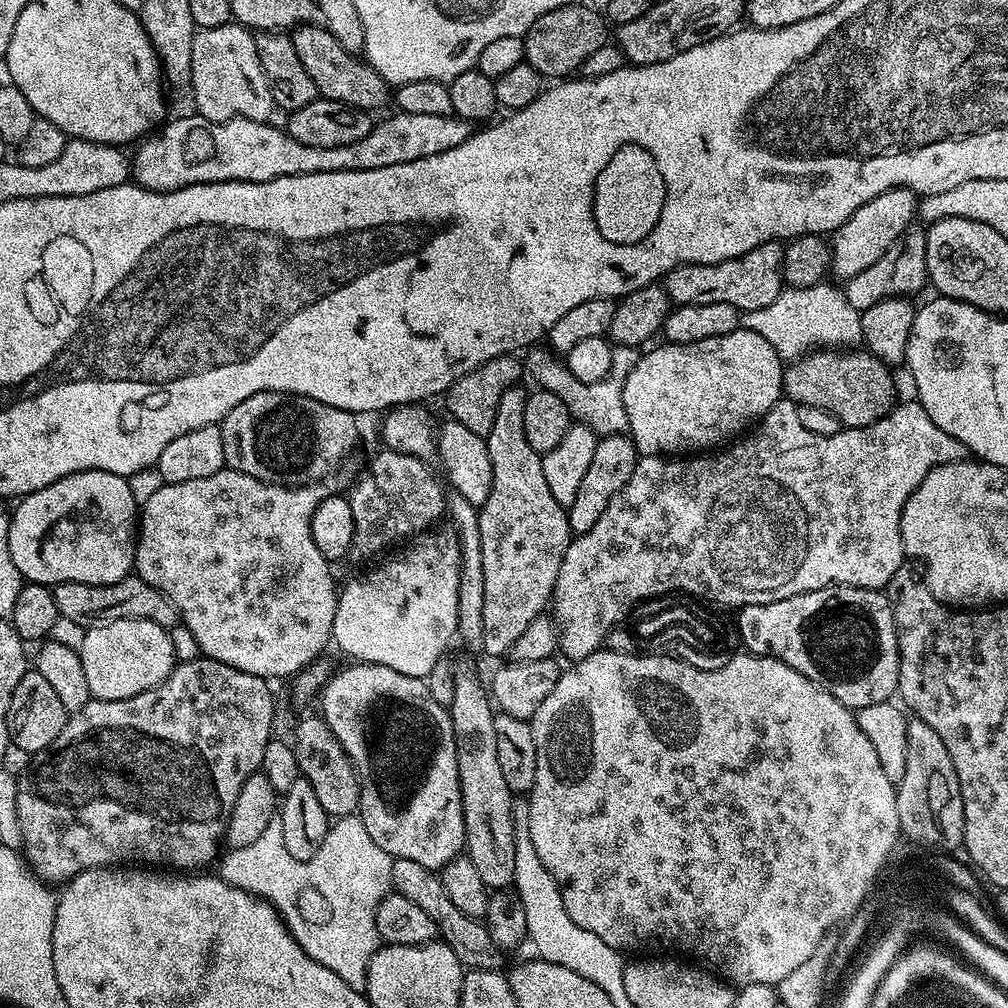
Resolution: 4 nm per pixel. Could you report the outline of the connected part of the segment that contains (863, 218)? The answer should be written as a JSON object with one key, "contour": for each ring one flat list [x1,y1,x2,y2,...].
{"contour":[[891,188,878,198,866,202,858,210,854,210,852,217,847,220,843,226,836,229,830,236,830,247,832,250,831,275,837,281,847,282,854,278,854,274,862,274,862,270,867,268,876,268,881,263,886,254,897,243,896,240,908,228,912,216,918,212,917,193,911,192,908,188]]}

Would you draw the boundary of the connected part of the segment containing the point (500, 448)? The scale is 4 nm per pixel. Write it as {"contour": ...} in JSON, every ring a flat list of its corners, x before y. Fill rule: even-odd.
{"contour":[[513,386,505,390,502,398,498,398,498,410,494,414,494,426,490,426,490,434,486,437,488,449,490,450,490,470,492,471,492,485,490,486,490,496,486,498,484,504,479,505,480,525,478,534,482,534,482,634,484,635,484,652,492,656,504,656,524,635,528,632,528,627,535,625,539,621,542,613,549,607,552,599,554,582,558,578,558,570,562,566,562,558,566,554,570,541,574,533,568,525,568,513,565,508,550,494,550,486,546,486,546,474,542,474,542,456,535,452,526,442,526,426,522,426,522,418,526,418,526,398,528,392,520,389,520,386]]}

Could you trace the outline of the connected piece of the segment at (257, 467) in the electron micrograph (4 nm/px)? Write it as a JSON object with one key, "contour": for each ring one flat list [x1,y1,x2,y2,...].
{"contour":[[259,392,250,398,246,398,246,402,238,402,238,406,234,406,234,410,230,410,220,421,220,433,222,434,222,450,224,451,224,463,229,468,238,470,242,474,246,474,250,478,258,478,267,484,283,484,286,488,299,488,302,484,315,484,323,481,324,476,331,468,336,468,348,456,348,451,356,444,356,420,357,417,351,412,342,410,338,406,326,406,326,402,318,402,309,396,294,396,291,392]]}

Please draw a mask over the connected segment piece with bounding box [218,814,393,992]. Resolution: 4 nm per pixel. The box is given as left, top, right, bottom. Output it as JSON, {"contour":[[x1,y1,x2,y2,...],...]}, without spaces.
{"contour":[[356,814,341,816,329,827,314,858,295,860,286,850,282,822,277,818,250,846,225,851,218,875,271,904,307,956,326,970,334,970,346,986,364,992,370,958,382,944,376,929,376,908,393,891,392,861,393,857,370,838]]}

